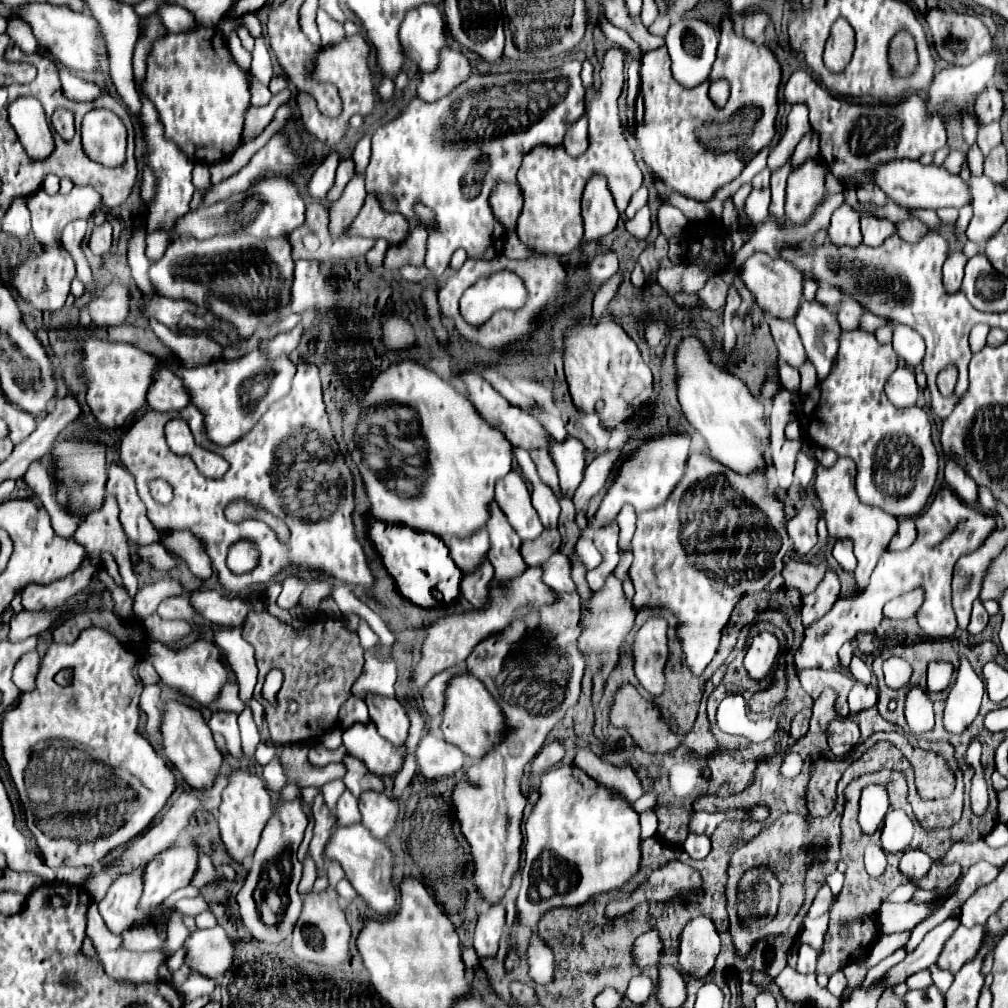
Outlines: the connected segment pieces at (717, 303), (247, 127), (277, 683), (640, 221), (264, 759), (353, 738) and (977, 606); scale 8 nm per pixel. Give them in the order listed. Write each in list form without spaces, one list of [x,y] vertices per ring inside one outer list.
[[[720,276],[712,277],[704,289],[698,293],[702,305],[704,305],[706,309],[712,309],[712,311],[718,311],[718,309],[724,307],[728,294],[728,285],[719,277]]]
[[[288,93],[284,95],[276,95],[272,97],[272,103],[270,105],[264,105],[264,107],[254,107],[254,105],[248,105],[246,113],[244,113],[244,133],[242,133],[242,145],[246,145],[248,141],[252,141],[252,137],[256,137],[258,133],[262,133],[268,123],[272,121],[278,105],[282,105],[280,101],[288,101]]]
[[[272,669],[268,675],[266,675],[266,681],[264,681],[264,687],[262,687],[262,697],[272,705],[276,707],[276,695],[282,687],[282,671],[280,669]]]
[[[644,205],[634,219],[628,219],[626,221],[626,229],[630,235],[634,235],[638,241],[644,241],[648,235],[650,235],[650,229],[652,229],[652,213],[650,213],[650,207]]]
[[[260,743],[257,746],[256,751],[254,753],[254,760],[259,764],[261,764],[262,766],[264,766],[274,758],[275,753],[276,753],[276,757],[280,759],[282,755],[282,751],[283,748],[275,750],[275,747],[273,745],[266,745]]]
[[[374,721],[354,723],[342,733],[344,747],[350,755],[364,761],[368,771],[378,777],[392,777],[402,769],[404,759],[408,757],[408,747],[394,747],[388,739],[380,737]]]
[[[974,601],[974,607],[972,607],[972,619],[970,619],[970,625],[968,625],[968,631],[976,635],[976,633],[984,631],[986,623],[988,623],[988,613],[986,613],[984,605],[982,605],[980,601]]]

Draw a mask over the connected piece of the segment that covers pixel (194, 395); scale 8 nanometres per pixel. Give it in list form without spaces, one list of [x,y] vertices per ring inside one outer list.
[[[252,351],[234,361],[218,359],[198,369],[180,367],[176,373],[184,381],[184,387],[190,395],[190,405],[194,405],[204,415],[208,441],[218,447],[228,447],[252,431],[270,405],[290,391],[296,365],[286,355],[278,357],[276,361],[268,361],[258,351]]]

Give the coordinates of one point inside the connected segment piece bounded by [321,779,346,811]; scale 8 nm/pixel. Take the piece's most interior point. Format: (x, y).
(331, 791)

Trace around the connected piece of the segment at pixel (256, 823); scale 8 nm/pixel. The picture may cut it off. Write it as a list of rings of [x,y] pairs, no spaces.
[[[228,771],[228,785],[222,791],[222,803],[218,809],[218,825],[220,825],[220,837],[226,845],[228,855],[238,861],[238,863],[248,863],[248,859],[252,857],[258,841],[260,841],[260,833],[266,825],[266,821],[272,817],[274,813],[274,805],[270,801],[270,795],[264,787],[264,781],[256,775],[250,775],[246,771]]]

